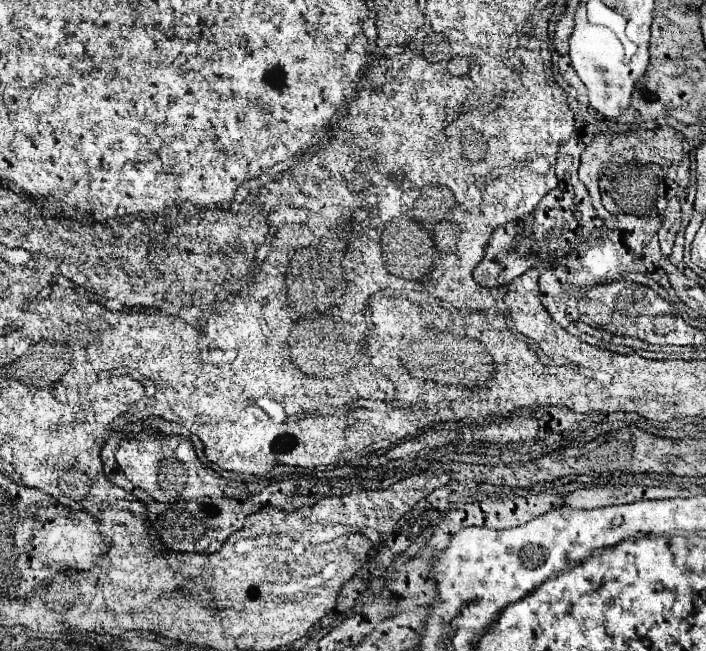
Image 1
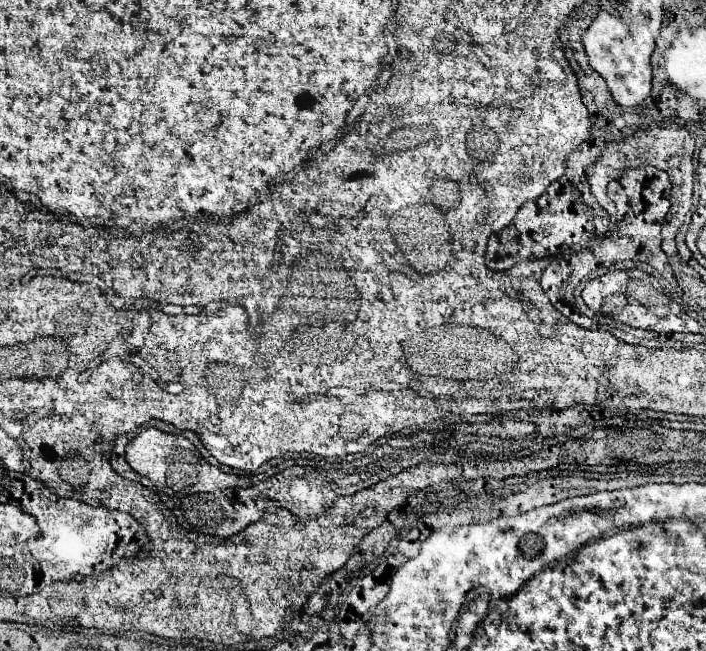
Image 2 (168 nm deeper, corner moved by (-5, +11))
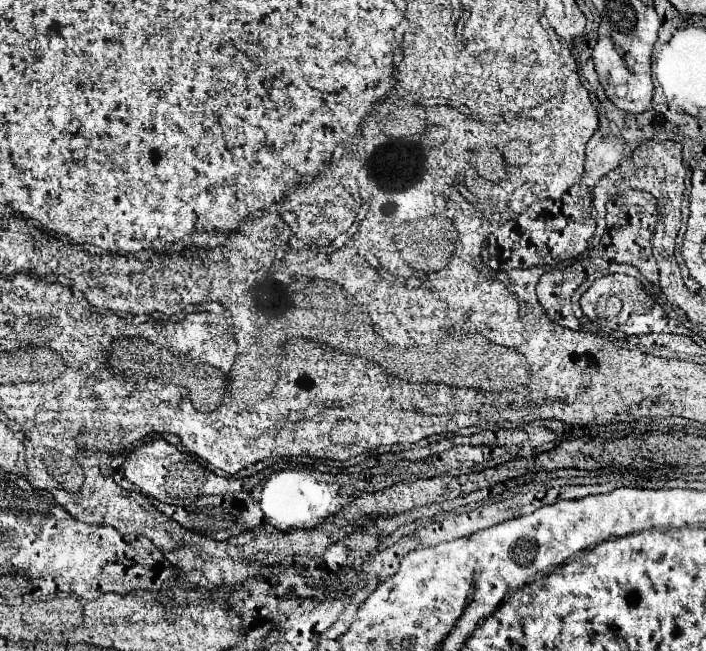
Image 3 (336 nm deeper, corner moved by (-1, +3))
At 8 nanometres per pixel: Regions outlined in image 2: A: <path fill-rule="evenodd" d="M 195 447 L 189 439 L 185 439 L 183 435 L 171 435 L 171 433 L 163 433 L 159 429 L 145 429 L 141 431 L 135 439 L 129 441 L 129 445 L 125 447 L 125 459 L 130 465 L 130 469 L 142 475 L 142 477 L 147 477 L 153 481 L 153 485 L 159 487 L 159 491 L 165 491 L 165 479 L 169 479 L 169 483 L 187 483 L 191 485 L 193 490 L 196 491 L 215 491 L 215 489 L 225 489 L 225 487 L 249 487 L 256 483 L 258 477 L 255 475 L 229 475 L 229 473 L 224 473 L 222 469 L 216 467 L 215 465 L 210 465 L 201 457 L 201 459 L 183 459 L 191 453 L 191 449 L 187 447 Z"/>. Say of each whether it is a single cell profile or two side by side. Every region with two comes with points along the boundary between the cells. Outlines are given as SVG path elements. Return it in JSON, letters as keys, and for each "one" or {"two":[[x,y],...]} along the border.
{"A":"one"}

